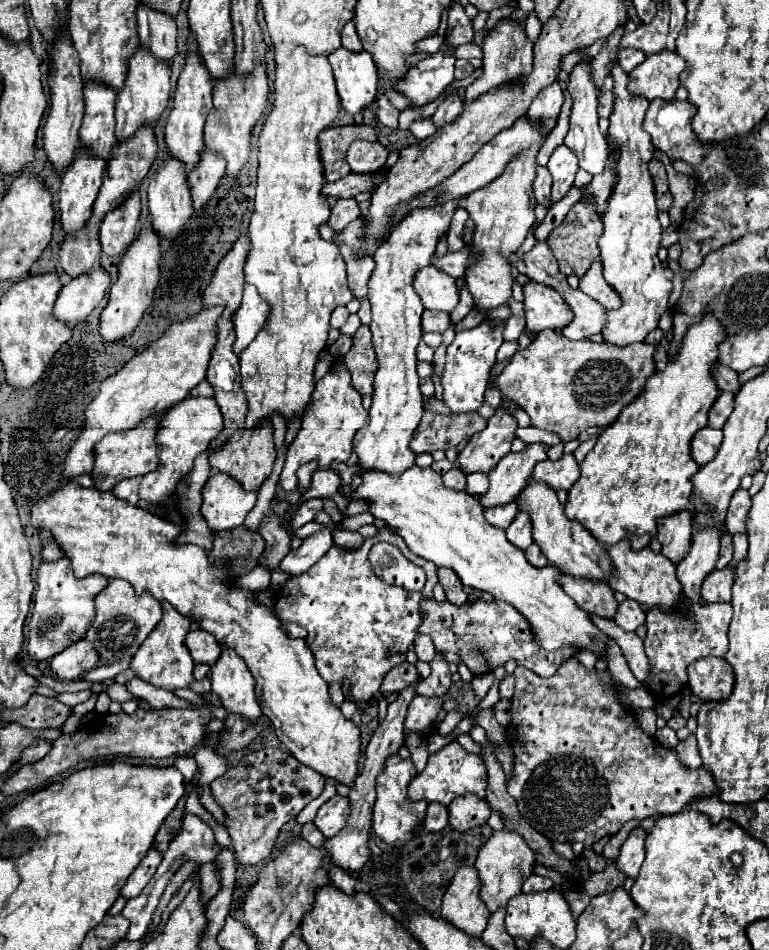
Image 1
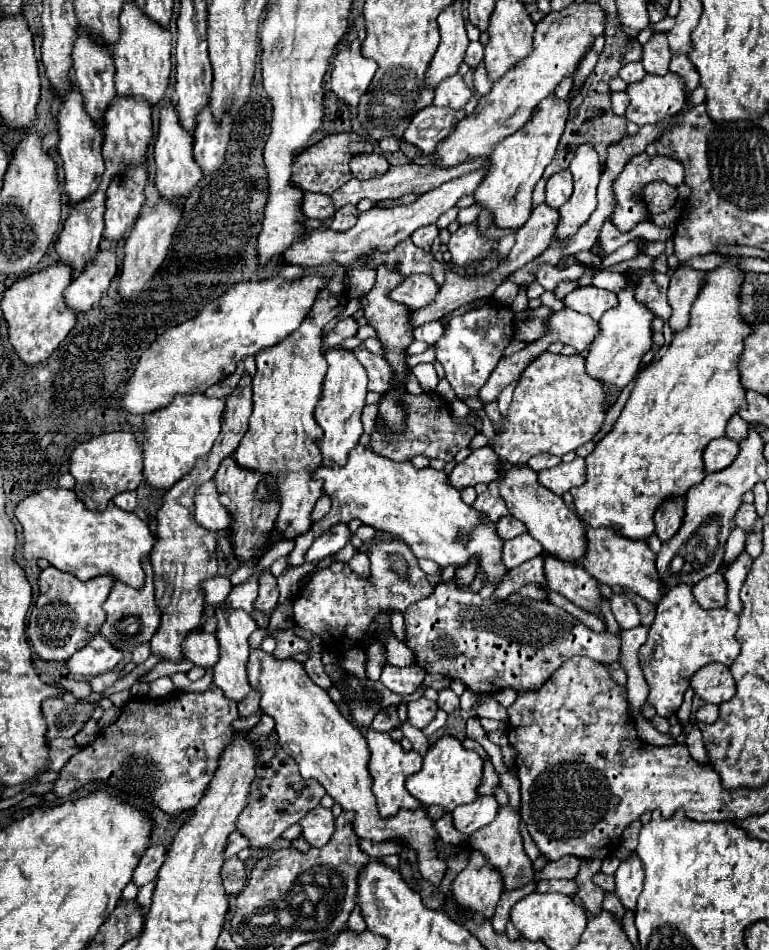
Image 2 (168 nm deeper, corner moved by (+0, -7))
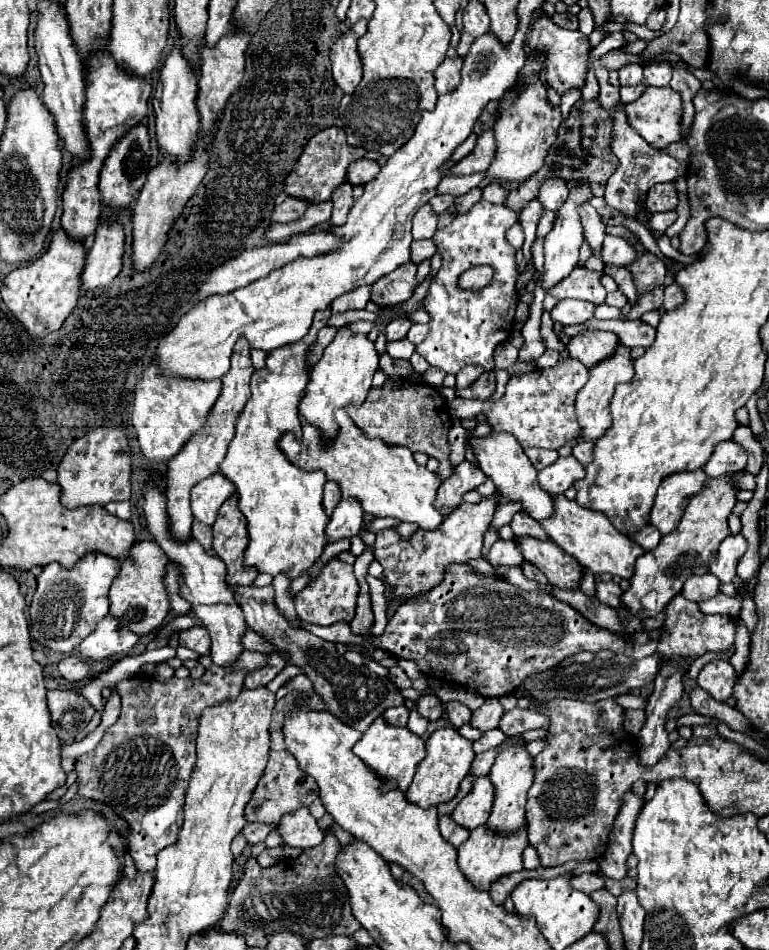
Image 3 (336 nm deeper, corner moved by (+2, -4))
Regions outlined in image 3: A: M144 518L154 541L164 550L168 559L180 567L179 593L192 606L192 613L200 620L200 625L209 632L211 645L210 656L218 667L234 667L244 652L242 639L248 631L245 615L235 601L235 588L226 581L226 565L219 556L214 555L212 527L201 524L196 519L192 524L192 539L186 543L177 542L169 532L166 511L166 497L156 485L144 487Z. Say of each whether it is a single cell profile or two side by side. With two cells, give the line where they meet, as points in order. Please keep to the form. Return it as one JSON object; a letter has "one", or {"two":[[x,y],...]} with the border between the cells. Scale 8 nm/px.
{"A":{"two":[[192,537],[205,551],[213,555]]}}

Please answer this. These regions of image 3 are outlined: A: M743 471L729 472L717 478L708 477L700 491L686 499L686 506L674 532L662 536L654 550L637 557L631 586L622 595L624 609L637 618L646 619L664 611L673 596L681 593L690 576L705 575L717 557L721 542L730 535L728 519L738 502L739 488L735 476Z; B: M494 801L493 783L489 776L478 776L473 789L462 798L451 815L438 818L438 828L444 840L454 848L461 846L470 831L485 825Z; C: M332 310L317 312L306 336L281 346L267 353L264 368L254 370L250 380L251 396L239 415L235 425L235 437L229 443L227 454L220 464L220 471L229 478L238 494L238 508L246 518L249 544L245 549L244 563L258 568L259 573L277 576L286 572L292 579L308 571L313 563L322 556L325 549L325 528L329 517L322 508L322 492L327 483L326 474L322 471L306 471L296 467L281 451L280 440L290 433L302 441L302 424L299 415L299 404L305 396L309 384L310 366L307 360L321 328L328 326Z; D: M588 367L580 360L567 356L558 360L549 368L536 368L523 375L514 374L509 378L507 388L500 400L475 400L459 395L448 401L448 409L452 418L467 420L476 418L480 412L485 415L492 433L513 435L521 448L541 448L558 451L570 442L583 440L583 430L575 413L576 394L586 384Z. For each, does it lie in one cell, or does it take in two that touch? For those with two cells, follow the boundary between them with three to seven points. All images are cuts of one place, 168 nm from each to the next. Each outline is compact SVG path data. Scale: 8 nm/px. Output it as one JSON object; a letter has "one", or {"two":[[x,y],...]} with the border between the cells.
{"A":"one","B":{"two":[[449,815],[459,824],[469,831]]},"C":"one","D":"one"}

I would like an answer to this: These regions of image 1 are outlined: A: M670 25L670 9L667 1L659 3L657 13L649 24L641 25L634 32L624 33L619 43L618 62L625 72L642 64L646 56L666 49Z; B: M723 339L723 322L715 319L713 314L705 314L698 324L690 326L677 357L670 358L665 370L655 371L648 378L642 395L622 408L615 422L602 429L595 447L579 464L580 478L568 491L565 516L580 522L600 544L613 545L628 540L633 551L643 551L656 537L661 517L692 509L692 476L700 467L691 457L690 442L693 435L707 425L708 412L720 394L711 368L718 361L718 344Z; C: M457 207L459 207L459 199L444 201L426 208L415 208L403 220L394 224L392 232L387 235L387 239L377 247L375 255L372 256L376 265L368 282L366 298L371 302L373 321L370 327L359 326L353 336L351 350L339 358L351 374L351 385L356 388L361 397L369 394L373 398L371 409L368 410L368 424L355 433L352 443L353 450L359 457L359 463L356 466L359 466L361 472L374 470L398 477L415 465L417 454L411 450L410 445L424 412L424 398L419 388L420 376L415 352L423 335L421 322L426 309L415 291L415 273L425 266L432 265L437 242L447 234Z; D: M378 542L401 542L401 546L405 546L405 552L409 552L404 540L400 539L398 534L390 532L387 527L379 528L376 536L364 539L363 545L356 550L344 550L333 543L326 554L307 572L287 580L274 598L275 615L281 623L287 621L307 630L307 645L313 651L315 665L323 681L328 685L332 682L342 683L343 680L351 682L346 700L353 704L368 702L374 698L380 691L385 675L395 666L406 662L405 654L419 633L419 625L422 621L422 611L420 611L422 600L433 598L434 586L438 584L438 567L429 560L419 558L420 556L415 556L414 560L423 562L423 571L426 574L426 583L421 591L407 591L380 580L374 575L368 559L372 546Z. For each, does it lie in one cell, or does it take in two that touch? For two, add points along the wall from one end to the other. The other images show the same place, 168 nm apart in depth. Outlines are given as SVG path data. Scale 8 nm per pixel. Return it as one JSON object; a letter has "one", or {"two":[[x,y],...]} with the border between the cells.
{"A":{"two":[[620,49],[629,46],[637,47],[646,55]]},"B":"one","C":{"two":[[370,327],[369,331],[377,362],[372,383],[372,395]]},"D":"one"}

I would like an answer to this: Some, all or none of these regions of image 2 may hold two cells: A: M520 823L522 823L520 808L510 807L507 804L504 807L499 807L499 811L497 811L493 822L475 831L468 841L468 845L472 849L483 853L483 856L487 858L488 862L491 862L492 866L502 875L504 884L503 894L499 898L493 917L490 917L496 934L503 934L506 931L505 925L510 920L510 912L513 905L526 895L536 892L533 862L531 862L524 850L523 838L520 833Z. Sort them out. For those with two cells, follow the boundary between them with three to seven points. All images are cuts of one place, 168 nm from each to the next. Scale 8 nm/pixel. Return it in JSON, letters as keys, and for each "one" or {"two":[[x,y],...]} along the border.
{"A":{"two":[[534,880],[521,886],[504,890]]}}

